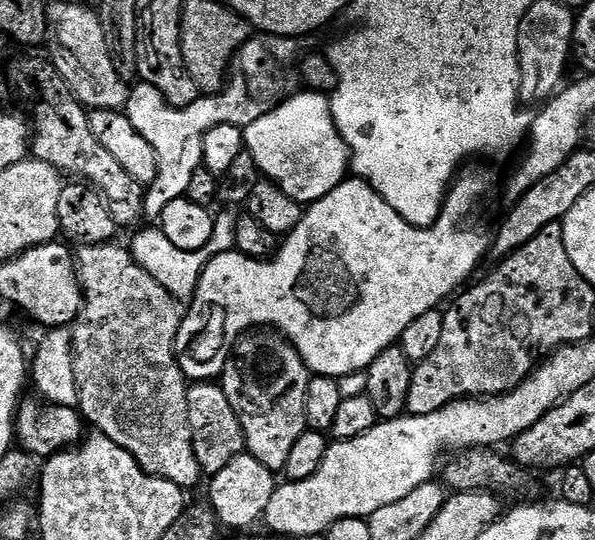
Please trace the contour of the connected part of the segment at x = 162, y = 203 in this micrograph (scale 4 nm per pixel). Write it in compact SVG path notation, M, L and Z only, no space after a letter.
M254 34L233 56L225 86L216 95L202 94L186 107L171 106L163 93L155 89L155 85L144 81L138 82L138 87L134 86L130 90L123 110L131 125L135 125L135 129L139 129L147 141L151 141L159 157L159 173L155 181L148 184L145 193L144 214L148 218L160 220L163 209L167 209L171 201L182 198L188 192L185 190L192 185L197 170L202 170L205 134L210 129L220 123L242 129L250 127L259 121L259 117L271 113L279 104L298 94L298 67L303 55L299 44L297 39L288 39L282 35Z

